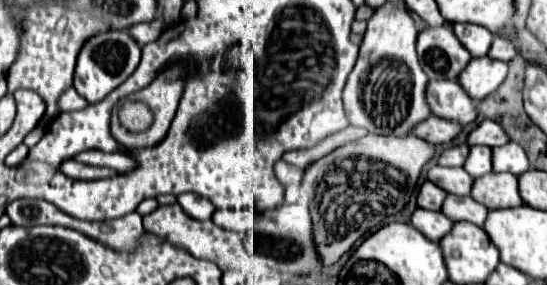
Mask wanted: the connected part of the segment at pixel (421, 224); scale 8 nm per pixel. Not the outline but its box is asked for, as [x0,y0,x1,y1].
[410,209,452,241]

